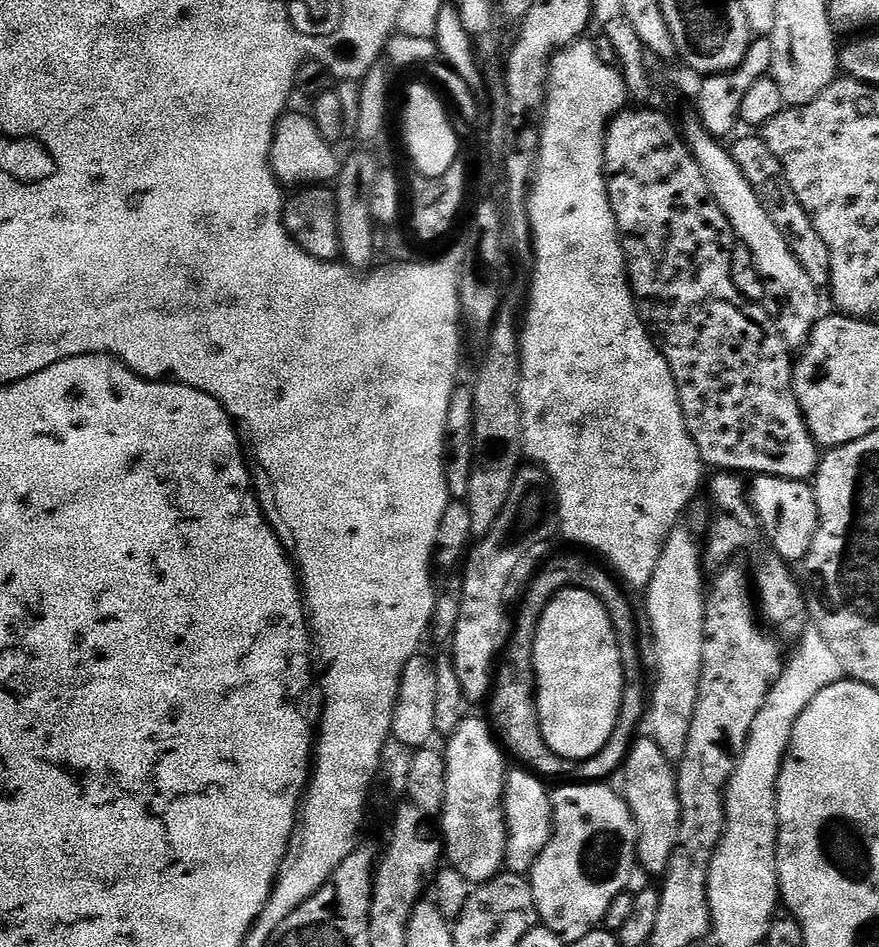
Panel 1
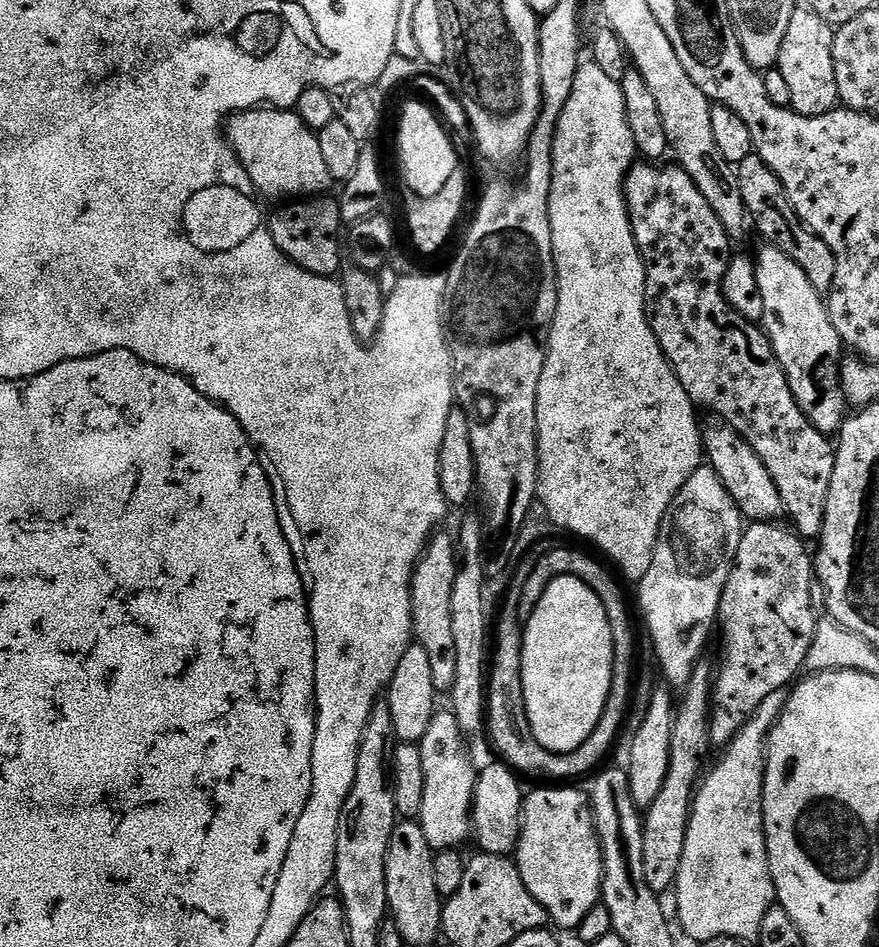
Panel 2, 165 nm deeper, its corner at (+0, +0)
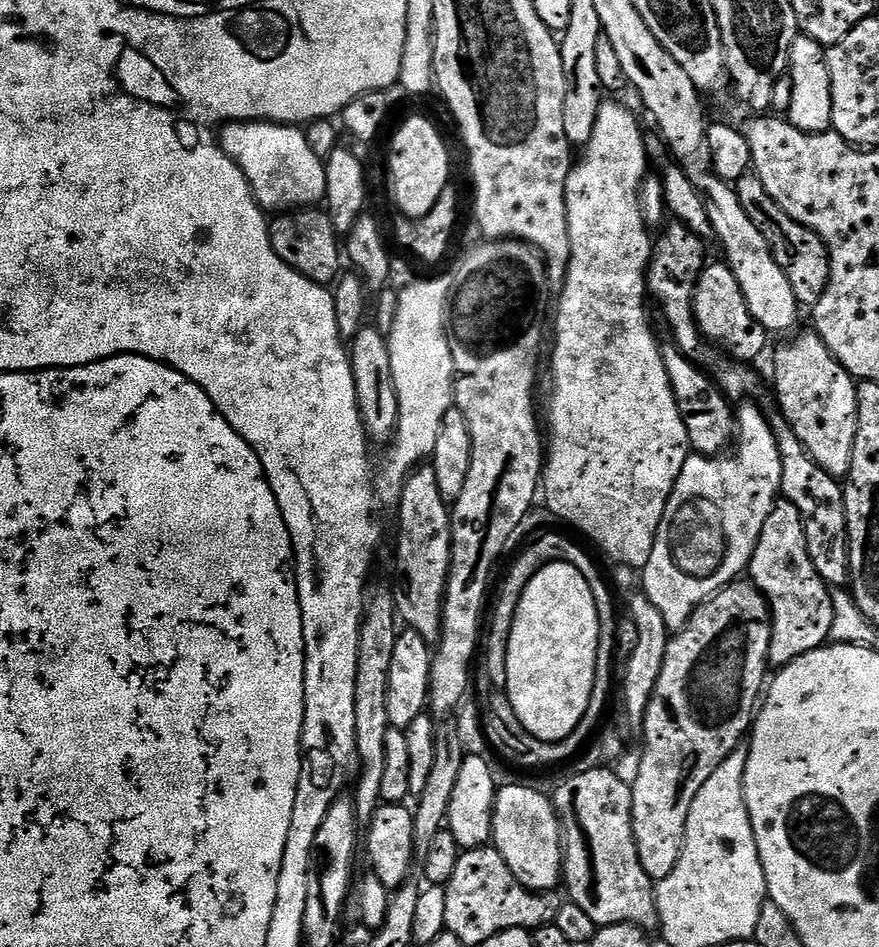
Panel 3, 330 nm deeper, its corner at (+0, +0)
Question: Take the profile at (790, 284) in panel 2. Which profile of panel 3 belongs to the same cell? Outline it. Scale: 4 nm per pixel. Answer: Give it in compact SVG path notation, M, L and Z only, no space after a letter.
M814 330L808 332L797 331L789 344L784 344L776 352L776 400L780 403L779 415L786 418L786 422L794 430L798 442L826 470L826 474L837 478L847 477L850 462L854 458L854 438L858 430L856 421L856 389L857 381L830 354L826 342Z

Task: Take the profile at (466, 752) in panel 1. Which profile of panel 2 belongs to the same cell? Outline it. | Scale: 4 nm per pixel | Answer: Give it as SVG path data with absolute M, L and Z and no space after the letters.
M437 710L426 734L420 739L426 790L422 793L422 810L418 823L422 826L422 834L426 834L426 842L430 842L434 850L459 849L460 843L472 836L472 792L476 788L478 768L472 765L464 743L466 737L450 710Z

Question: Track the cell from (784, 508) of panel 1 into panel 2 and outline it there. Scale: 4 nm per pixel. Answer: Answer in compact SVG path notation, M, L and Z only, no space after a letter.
M727 426L712 428L703 433L704 451L711 471L718 474L722 486L734 498L741 516L752 522L772 522L776 515L784 512L784 503L778 494L778 486L774 486L774 478L766 470L766 466L754 454L754 450L736 431Z

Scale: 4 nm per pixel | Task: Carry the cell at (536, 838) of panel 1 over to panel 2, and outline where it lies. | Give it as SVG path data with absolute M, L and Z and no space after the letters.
M503 762L479 769L476 788L472 792L472 836L485 856L508 856L515 853L520 840L520 825L525 793L520 792L517 773Z

